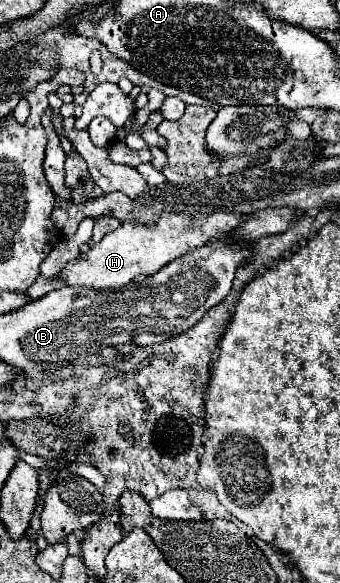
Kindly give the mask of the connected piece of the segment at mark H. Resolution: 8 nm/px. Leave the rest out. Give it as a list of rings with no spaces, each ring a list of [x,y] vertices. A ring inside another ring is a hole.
[[[163,214],[155,226],[139,226],[133,222],[123,222],[115,232],[109,232],[99,244],[89,248],[89,254],[79,254],[75,262],[69,262],[55,278],[63,280],[67,286],[81,286],[91,290],[119,290],[133,282],[135,276],[151,276],[161,270],[171,260],[183,256],[189,250],[195,250],[215,238],[221,238],[235,226],[241,226],[243,220],[239,214],[209,214],[189,218],[185,214]]]

